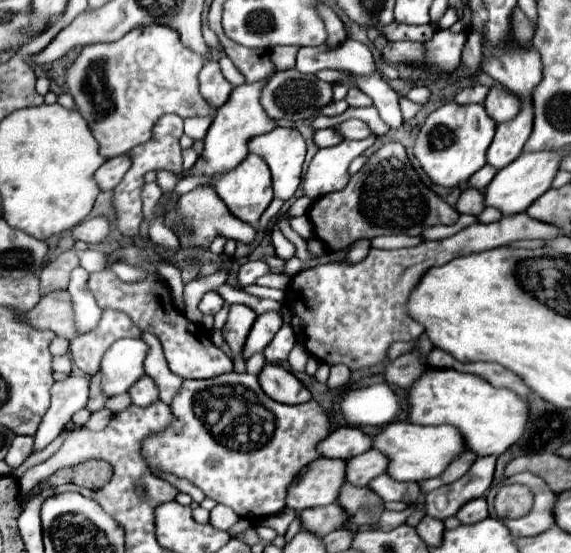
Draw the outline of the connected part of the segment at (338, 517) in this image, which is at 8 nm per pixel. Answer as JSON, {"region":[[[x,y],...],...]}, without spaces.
{"region":[[[325,505],[325,507],[311,507],[311,509],[303,509],[301,511],[301,521],[305,529],[311,529],[313,533],[319,533],[321,537],[325,537],[327,533],[341,529],[347,525],[347,511],[337,505]]]}

